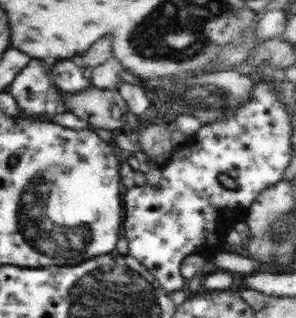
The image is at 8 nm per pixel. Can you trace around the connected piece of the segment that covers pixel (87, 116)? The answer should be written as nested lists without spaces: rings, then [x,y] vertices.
[[[91,85],[75,93],[64,93],[66,107],[91,128],[119,129],[127,123],[127,102],[117,89],[106,90]]]

